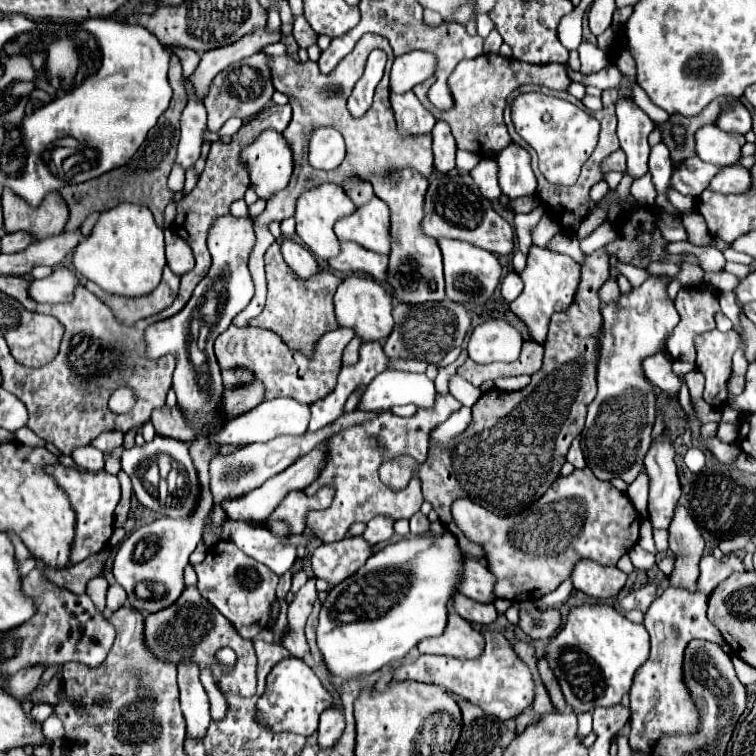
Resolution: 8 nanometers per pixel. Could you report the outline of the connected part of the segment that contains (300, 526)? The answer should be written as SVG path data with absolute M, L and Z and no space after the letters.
M301 490L289 492L281 500L281 504L277 506L277 510L289 510L291 532L293 534L303 534L303 530L305 530L305 514L311 510L311 504L309 504L309 498Z

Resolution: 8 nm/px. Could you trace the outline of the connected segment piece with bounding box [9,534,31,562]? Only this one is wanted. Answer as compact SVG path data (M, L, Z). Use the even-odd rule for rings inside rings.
M9 534L9 538L11 538L13 546L15 546L15 558L17 558L17 562L23 562L23 560L31 558L31 552L27 550L27 546L15 534Z

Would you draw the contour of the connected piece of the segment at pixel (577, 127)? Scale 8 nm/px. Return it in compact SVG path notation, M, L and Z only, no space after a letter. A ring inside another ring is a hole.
M541 92L519 94L511 104L511 118L517 134L535 148L543 176L551 184L573 186L579 178L579 170L597 146L599 122L570 102Z

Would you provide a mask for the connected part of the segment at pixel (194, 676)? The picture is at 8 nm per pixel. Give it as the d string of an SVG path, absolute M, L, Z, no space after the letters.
M193 662L177 666L177 680L181 690L181 710L187 720L187 734L199 738L205 734L211 716L209 716L209 698L199 680L199 666Z

